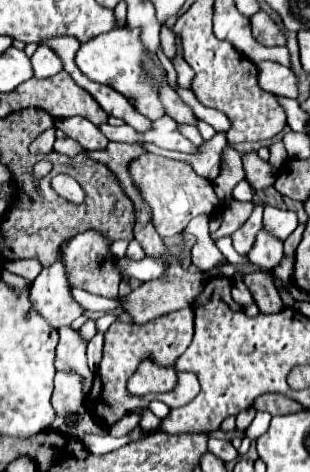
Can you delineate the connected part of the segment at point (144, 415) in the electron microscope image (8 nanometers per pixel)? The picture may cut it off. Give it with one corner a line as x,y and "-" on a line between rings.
139,408
139,410
133,410
135,414
141,414
141,422
139,426
143,430
155,430
159,426
159,418
149,410
149,408

